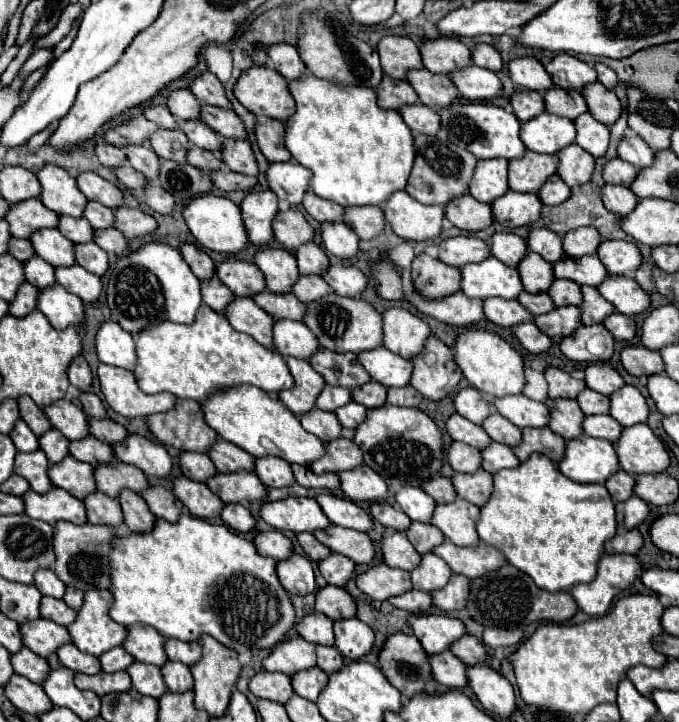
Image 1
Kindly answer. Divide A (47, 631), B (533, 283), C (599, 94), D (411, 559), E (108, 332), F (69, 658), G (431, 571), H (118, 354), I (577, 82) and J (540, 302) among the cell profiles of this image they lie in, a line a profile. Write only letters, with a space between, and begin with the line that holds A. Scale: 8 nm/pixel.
A
B
C
D
E H
F
G
I
J

